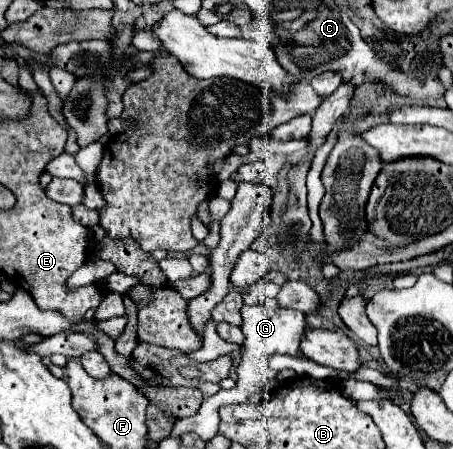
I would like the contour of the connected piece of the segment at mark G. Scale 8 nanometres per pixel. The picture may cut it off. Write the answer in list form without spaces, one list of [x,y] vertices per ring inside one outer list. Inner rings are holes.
[[[265,302],[265,304],[253,304],[253,306],[243,306],[241,308],[241,316],[243,316],[243,334],[245,334],[245,344],[243,344],[243,358],[237,366],[237,386],[233,390],[219,390],[215,396],[211,396],[205,402],[211,404],[203,404],[205,408],[213,408],[217,410],[223,404],[239,404],[239,402],[247,402],[247,398],[259,390],[259,380],[257,378],[259,370],[265,368],[265,364],[269,364],[269,358],[277,352],[287,352],[291,356],[297,358],[305,358],[301,354],[301,336],[305,332],[305,314],[297,312],[297,310],[289,310],[289,308],[281,308],[277,302]]]

